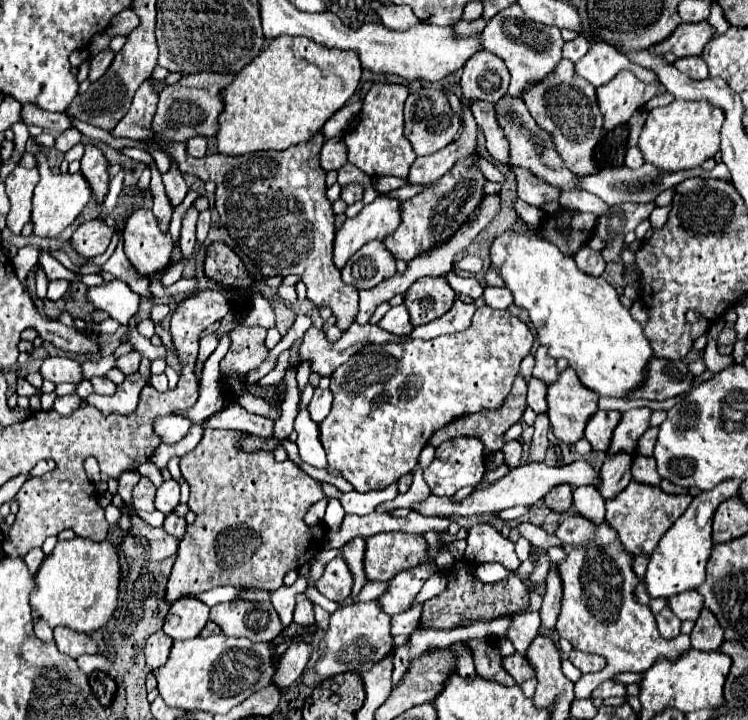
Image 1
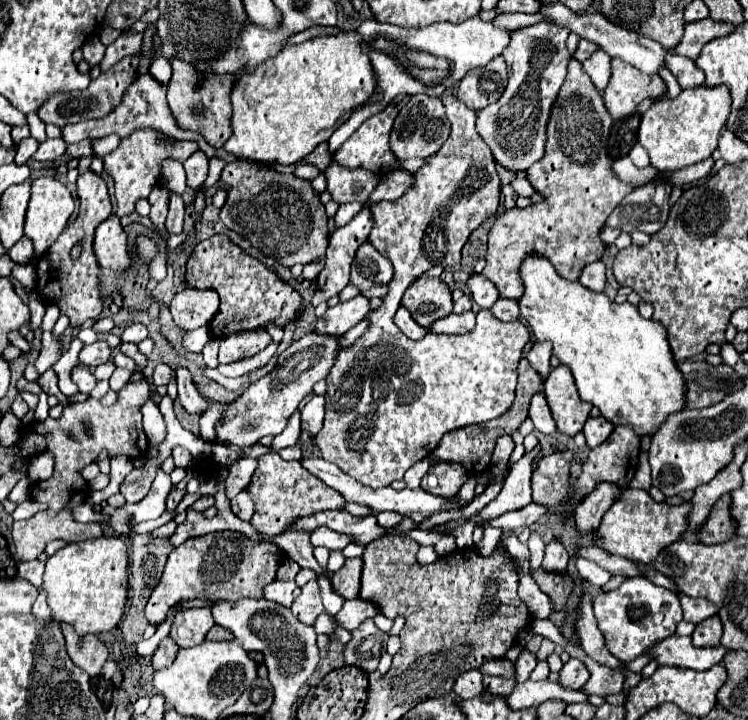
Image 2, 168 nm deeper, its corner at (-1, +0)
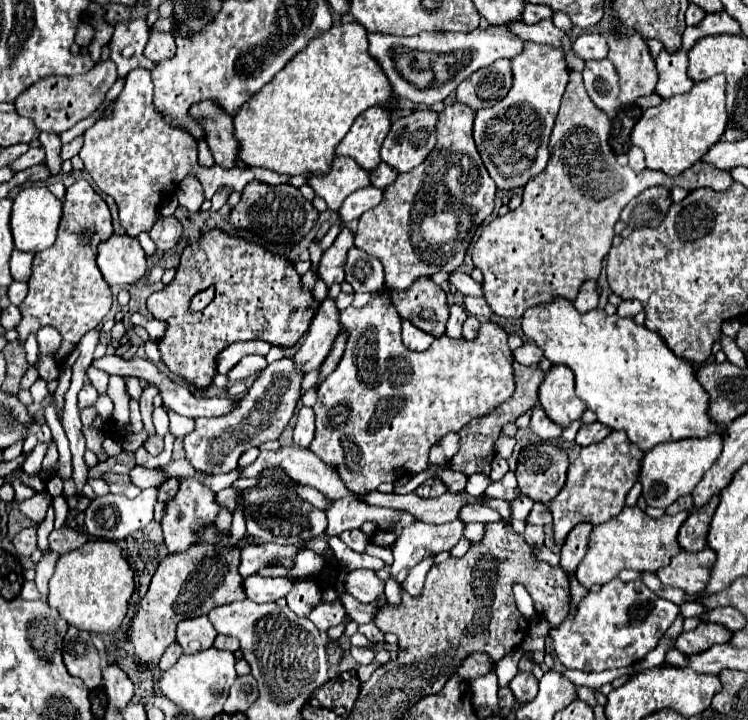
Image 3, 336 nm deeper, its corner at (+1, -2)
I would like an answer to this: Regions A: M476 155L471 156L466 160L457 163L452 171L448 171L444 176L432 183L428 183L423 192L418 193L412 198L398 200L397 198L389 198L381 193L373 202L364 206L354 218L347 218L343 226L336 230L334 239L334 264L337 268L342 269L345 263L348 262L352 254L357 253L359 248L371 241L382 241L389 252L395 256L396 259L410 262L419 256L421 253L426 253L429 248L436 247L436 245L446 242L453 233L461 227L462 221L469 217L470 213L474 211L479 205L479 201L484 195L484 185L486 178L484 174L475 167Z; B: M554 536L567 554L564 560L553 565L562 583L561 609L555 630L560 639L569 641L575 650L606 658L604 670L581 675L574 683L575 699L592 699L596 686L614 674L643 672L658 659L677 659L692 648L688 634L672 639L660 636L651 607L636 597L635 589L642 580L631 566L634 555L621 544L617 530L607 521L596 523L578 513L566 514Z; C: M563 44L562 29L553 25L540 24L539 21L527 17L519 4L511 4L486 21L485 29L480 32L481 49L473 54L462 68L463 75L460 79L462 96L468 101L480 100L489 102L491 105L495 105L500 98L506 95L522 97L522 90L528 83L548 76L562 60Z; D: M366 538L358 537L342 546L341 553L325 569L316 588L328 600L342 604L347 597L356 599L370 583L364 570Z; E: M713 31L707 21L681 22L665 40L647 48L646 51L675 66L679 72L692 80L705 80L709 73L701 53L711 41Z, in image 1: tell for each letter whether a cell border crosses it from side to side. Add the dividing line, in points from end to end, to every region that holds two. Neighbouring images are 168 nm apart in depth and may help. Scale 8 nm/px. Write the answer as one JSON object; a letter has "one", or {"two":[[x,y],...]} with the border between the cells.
{"A":{"two":[[404,202],[400,207],[401,219],[399,225],[382,241]]},"B":"one","C":{"two":[[481,49],[490,51],[505,64],[509,73],[509,85],[506,94]]},"D":{"two":[[341,551],[342,558],[352,576],[353,583],[350,596]]},"E":{"two":[[700,55],[680,57],[671,64]]}}

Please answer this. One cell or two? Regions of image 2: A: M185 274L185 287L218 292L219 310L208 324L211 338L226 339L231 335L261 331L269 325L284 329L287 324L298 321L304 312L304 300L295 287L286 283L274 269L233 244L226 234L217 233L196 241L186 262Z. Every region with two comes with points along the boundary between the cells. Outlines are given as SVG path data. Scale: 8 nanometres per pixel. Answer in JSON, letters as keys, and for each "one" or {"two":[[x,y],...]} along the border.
{"A":"one"}

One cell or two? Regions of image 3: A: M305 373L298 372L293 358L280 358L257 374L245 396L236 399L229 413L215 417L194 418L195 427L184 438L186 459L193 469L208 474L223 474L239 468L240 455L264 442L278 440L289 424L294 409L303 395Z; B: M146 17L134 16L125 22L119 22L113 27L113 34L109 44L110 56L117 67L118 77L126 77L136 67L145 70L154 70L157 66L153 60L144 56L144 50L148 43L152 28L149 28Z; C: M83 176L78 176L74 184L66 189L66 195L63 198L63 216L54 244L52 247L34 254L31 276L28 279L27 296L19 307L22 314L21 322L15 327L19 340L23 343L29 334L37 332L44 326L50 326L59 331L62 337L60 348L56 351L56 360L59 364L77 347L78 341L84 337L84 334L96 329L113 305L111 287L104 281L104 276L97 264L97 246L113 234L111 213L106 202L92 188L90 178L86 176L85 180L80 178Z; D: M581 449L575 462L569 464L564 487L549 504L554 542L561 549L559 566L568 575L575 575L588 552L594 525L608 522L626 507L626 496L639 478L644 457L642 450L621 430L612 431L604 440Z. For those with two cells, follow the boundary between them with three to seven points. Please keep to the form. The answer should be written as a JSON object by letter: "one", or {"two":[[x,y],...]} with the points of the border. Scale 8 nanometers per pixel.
{"A":"one","B":"one","C":"one","D":{"two":[[593,525],[589,521],[581,521],[567,534],[561,548]]}}

